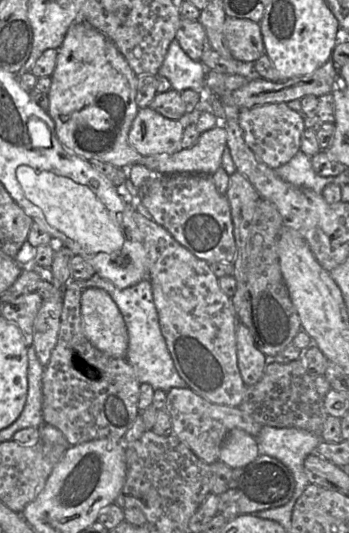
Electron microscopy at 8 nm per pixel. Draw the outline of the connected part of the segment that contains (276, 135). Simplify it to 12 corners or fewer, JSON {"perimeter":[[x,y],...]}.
{"perimeter":[[286,103],[241,109],[244,140],[271,169],[300,150],[304,115]]}

